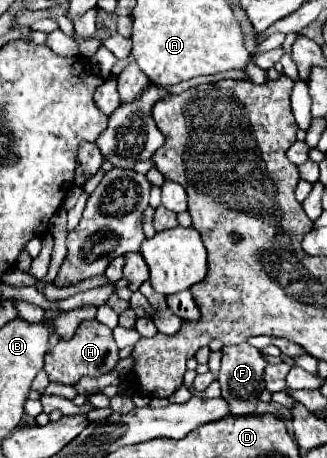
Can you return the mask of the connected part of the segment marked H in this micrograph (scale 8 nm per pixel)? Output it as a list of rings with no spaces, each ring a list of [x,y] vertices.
[[[92,319],[92,321],[84,321],[76,335],[68,341],[58,341],[48,353],[46,353],[46,363],[44,363],[44,371],[48,373],[50,381],[54,383],[64,383],[64,385],[76,385],[82,377],[100,377],[104,373],[110,373],[120,357],[118,357],[120,349],[116,347],[116,341],[112,337],[112,329],[102,325],[100,321]]]

